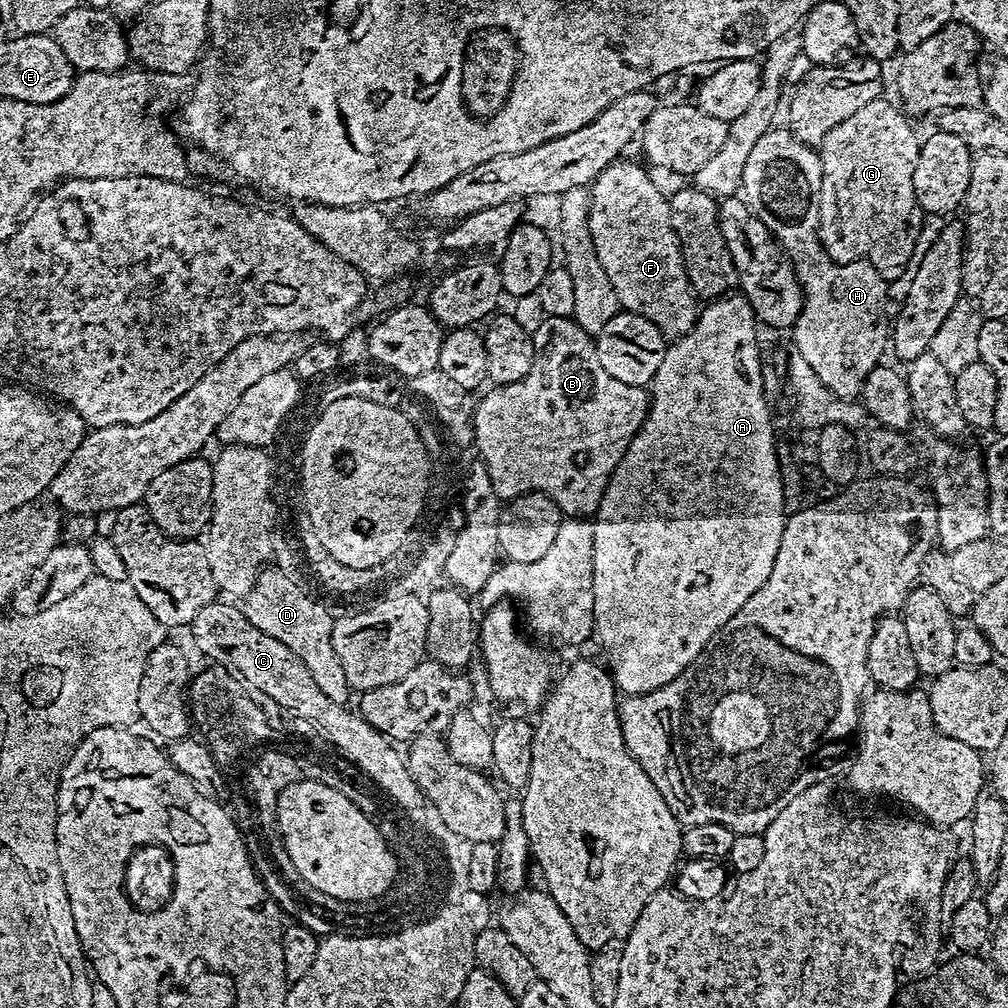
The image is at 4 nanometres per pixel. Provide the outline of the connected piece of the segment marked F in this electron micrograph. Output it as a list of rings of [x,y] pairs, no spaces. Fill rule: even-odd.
[[[619,162],[610,165],[598,174],[591,185],[592,200],[587,201],[589,232],[594,250],[610,286],[614,290],[619,307],[633,312],[658,326],[665,338],[686,337],[696,327],[698,300],[688,280],[688,271],[682,258],[682,250],[672,225],[672,204],[669,197],[652,181],[653,173],[639,168],[636,162]]]

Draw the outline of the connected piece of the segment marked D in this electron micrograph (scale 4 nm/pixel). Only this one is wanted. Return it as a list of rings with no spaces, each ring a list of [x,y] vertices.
[[[272,580],[269,584],[264,584],[259,587],[260,601],[250,608],[248,620],[254,622],[254,626],[258,626],[258,630],[262,630],[262,634],[270,634],[270,638],[278,638],[278,642],[282,642],[282,646],[294,650],[294,654],[302,662],[302,666],[306,666],[306,670],[310,670],[310,678],[314,678],[318,690],[322,690],[322,694],[326,694],[326,698],[330,698],[330,702],[347,705],[350,689],[346,670],[342,670],[340,659],[334,648],[334,638],[332,637],[334,616],[331,616],[318,601],[311,600],[298,585],[291,584],[288,580]]]

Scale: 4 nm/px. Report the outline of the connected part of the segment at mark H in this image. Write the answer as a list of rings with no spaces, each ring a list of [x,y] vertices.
[[[771,129],[762,136],[754,144],[754,150],[750,152],[750,158],[746,158],[746,170],[742,174],[742,196],[749,208],[759,220],[767,226],[772,232],[773,238],[780,244],[781,250],[788,256],[792,268],[796,272],[796,277],[800,283],[800,288],[804,291],[804,309],[800,312],[799,319],[796,320],[794,327],[791,329],[790,335],[796,339],[794,349],[806,358],[806,363],[814,370],[814,374],[842,400],[855,401],[857,397],[864,391],[864,383],[866,378],[881,363],[880,360],[884,356],[884,348],[890,344],[890,316],[888,320],[888,288],[889,281],[885,280],[882,274],[878,274],[878,270],[871,268],[869,264],[835,264],[830,258],[830,254],[826,254],[826,250],[820,241],[820,191],[822,190],[822,162],[820,161],[820,153],[817,149],[809,147],[808,144],[798,142],[798,138],[792,135],[788,130]]]

